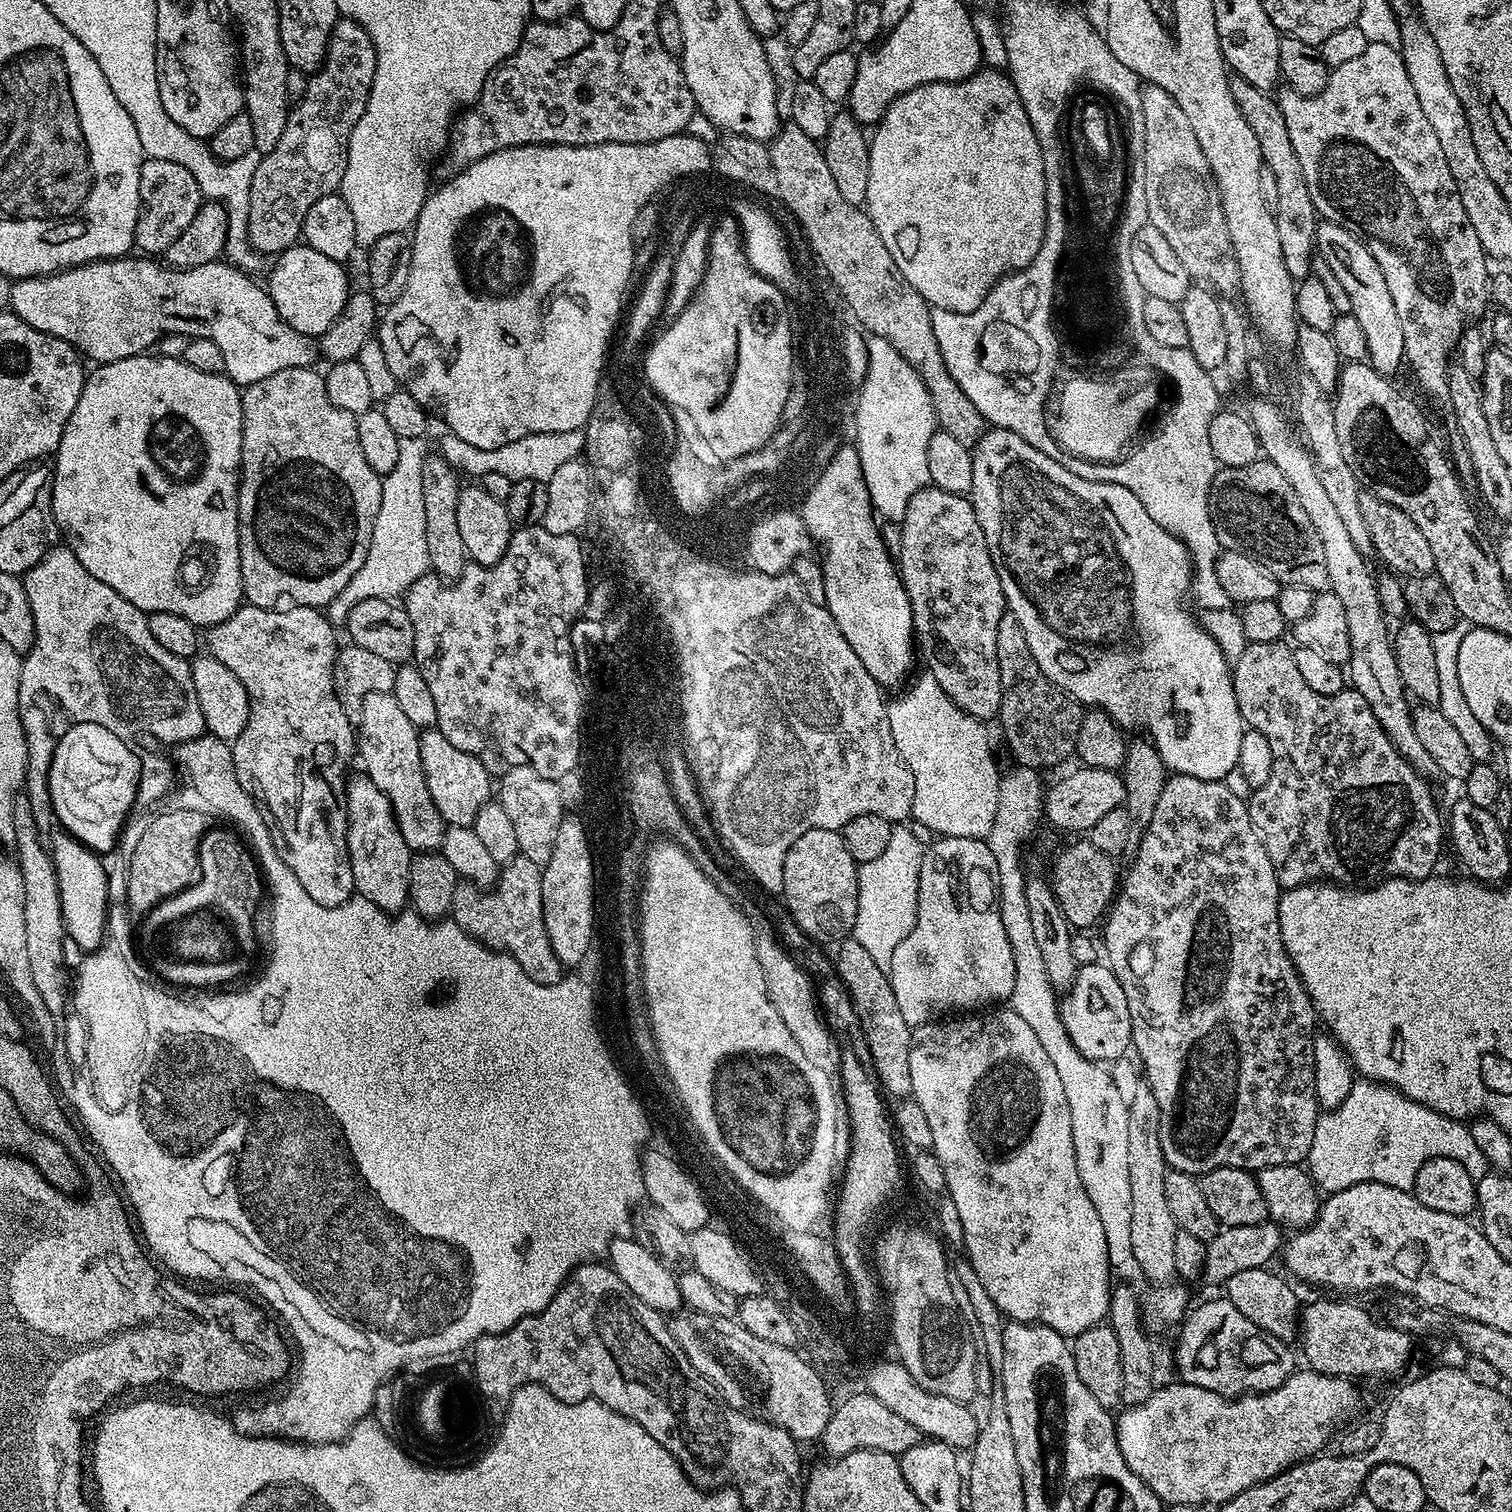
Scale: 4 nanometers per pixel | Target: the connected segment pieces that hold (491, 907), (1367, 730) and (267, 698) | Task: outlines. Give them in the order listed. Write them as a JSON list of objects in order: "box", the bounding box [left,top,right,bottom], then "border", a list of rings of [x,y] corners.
[{"box":[450,854,566,984],"border":[[[517,854],[499,869],[498,883],[491,890],[476,884],[457,883],[450,909],[450,919],[462,931],[481,944],[507,952],[539,984],[557,984],[566,969],[554,954],[546,934],[542,914],[542,868],[530,858]]]},{"box":[1232,642,1442,890],"border":[[[1284,642],[1245,643],[1242,654],[1234,661],[1232,668],[1234,694],[1238,698],[1238,706],[1241,714],[1244,715],[1245,725],[1266,734],[1266,742],[1270,742],[1270,754],[1272,755],[1270,778],[1266,778],[1263,786],[1251,793],[1247,805],[1254,830],[1258,834],[1262,846],[1266,846],[1266,854],[1270,854],[1270,862],[1274,866],[1281,889],[1287,890],[1303,884],[1311,884],[1320,877],[1327,878],[1331,883],[1341,886],[1371,886],[1394,876],[1404,876],[1407,880],[1424,880],[1425,877],[1433,875],[1437,871],[1436,858],[1440,854],[1442,814],[1440,816],[1436,810],[1436,804],[1432,801],[1432,792],[1428,789],[1427,782],[1412,769],[1415,767],[1410,763],[1408,757],[1403,756],[1393,744],[1392,739],[1384,733],[1378,718],[1371,712],[1371,708],[1362,694],[1355,690],[1345,690],[1333,696],[1327,696],[1318,694],[1318,690],[1310,690],[1310,686],[1306,686],[1302,674],[1298,674],[1298,665],[1295,664],[1292,654],[1293,649],[1287,648]]]},{"box":[206,603,357,908],"border":[[[245,603],[237,612],[230,614],[230,618],[212,625],[206,632],[206,652],[207,655],[218,658],[222,666],[227,666],[230,671],[238,677],[238,682],[246,686],[246,694],[250,702],[250,714],[242,734],[238,734],[236,739],[231,741],[232,761],[234,770],[238,774],[238,782],[242,782],[242,790],[250,794],[250,798],[256,800],[256,805],[260,808],[262,818],[266,818],[268,833],[272,839],[272,844],[276,848],[276,853],[294,870],[294,875],[298,877],[298,882],[302,882],[302,890],[318,902],[318,906],[330,906],[337,908],[342,902],[346,902],[355,893],[354,870],[350,870],[350,854],[346,846],[346,830],[348,829],[348,815],[344,809],[344,789],[346,787],[346,775],[344,771],[348,768],[348,763],[354,760],[354,753],[357,751],[357,733],[346,718],[342,706],[336,697],[336,687],[334,687],[334,662],[338,651],[336,644],[336,632],[333,621],[318,608],[301,608],[292,606],[287,609],[289,612],[280,612],[276,608],[259,608],[250,603]]]}]

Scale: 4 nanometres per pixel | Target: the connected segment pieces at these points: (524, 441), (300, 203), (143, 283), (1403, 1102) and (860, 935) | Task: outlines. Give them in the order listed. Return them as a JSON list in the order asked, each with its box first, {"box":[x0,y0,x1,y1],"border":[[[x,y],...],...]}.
[{"box":[439,430,584,482],"border":[[[581,430],[534,432],[518,438],[514,442],[506,442],[506,446],[498,446],[494,450],[475,448],[462,442],[462,438],[444,434],[440,440],[440,448],[439,451],[444,459],[461,473],[497,472],[498,474],[506,474],[506,478],[510,478],[512,481],[534,478],[546,482],[558,471],[558,466],[577,459],[584,452],[584,433]]]},{"box":[248,18,376,258],"border":[[[347,18],[337,20],[334,30],[330,34],[330,42],[328,43],[328,52],[324,55],[324,61],[320,63],[320,67],[308,76],[308,85],[304,95],[300,100],[295,101],[291,105],[288,117],[286,118],[286,130],[282,130],[282,138],[278,138],[278,146],[274,146],[274,150],[263,153],[258,162],[258,170],[254,170],[254,182],[250,182],[250,210],[248,211],[248,241],[257,253],[264,252],[269,258],[275,257],[277,254],[291,248],[293,244],[301,239],[303,230],[303,222],[306,218],[307,211],[324,195],[335,193],[342,182],[342,174],[348,165],[348,139],[354,130],[354,126],[358,122],[358,118],[362,118],[362,114],[366,110],[366,102],[370,98],[370,86],[374,82],[374,70],[376,69],[376,51],[372,45],[372,39],[366,30],[358,22]]]},{"box":[8,254,318,386],"border":[[[129,254],[115,260],[80,264],[77,268],[66,268],[48,276],[17,279],[12,284],[8,303],[22,322],[54,338],[62,338],[78,353],[96,360],[92,362],[97,365],[147,353],[151,344],[152,347],[159,345],[161,336],[185,336],[210,338],[210,342],[215,342],[218,350],[222,350],[222,358],[226,358],[224,372],[237,386],[262,382],[262,378],[270,378],[270,374],[278,374],[278,370],[313,367],[318,360],[317,341],[287,324],[282,314],[278,314],[267,287],[263,283],[255,284],[252,279],[243,268],[223,259],[193,268],[169,268],[159,259]]]},{"box":[1306,1082,1490,1194],"border":[[[1356,1082],[1338,1107],[1317,1119],[1306,1168],[1317,1189],[1325,1188],[1328,1194],[1362,1182],[1382,1182],[1407,1192],[1414,1186],[1418,1170],[1434,1158],[1454,1158],[1475,1181],[1490,1172],[1467,1123],[1438,1114],[1386,1084]]]},{"box":[851,826,925,969],"border":[[[908,826],[893,827],[890,843],[879,858],[859,865],[858,914],[852,927],[851,939],[862,942],[862,947],[878,962],[878,966],[891,969],[894,950],[898,942],[914,930],[918,910],[918,882],[922,870],[925,847],[921,845]]]}]

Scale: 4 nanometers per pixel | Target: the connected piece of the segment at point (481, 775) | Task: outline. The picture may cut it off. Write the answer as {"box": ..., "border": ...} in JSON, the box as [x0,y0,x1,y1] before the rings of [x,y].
{"box":[419,726,494,828],"border":[[[435,726],[423,729],[419,737],[421,766],[438,814],[445,825],[470,828],[478,810],[482,810],[494,792],[494,780],[488,768],[482,766],[478,758],[458,750],[458,746],[453,746]]]}

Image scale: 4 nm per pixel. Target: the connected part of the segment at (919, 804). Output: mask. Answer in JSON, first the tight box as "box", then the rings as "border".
{"box":[888,674,1002,840],"border":[[[931,674],[923,675],[916,681],[913,679],[899,693],[901,696],[888,705],[890,734],[894,734],[894,746],[898,746],[900,757],[914,774],[911,819],[925,823],[937,837],[957,836],[983,840],[990,834],[990,826],[994,826],[994,814],[998,814],[998,786],[1002,775],[1001,769],[996,769],[996,760],[992,757],[992,744],[984,729],[987,727],[963,712]]]}

